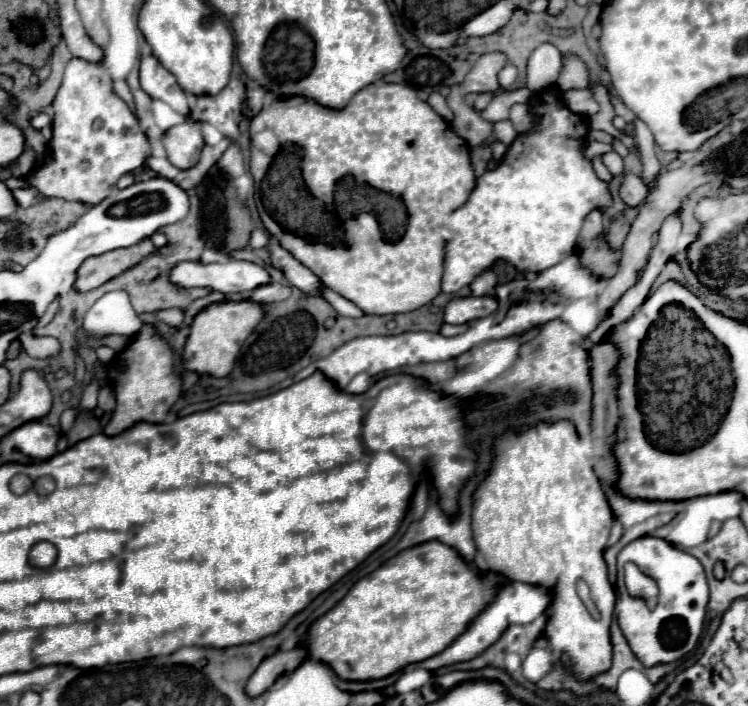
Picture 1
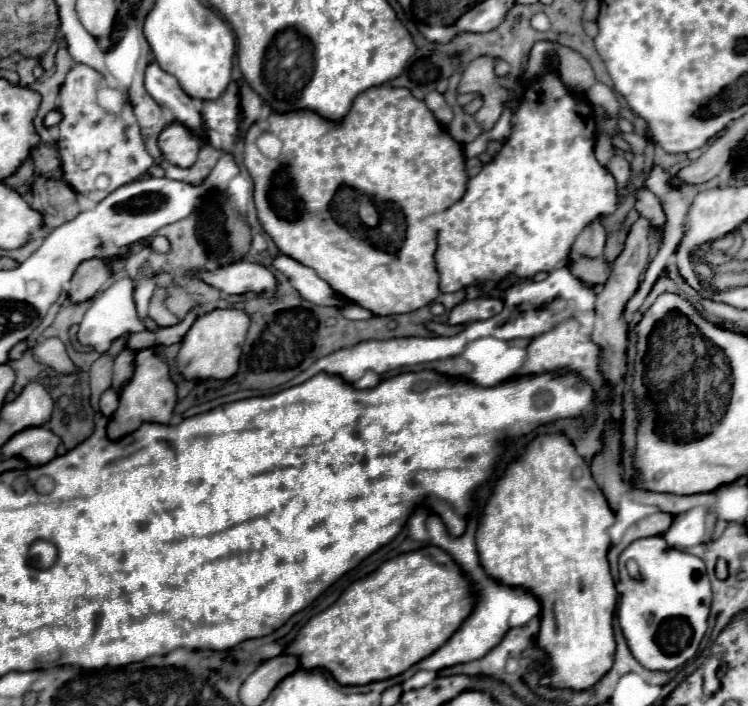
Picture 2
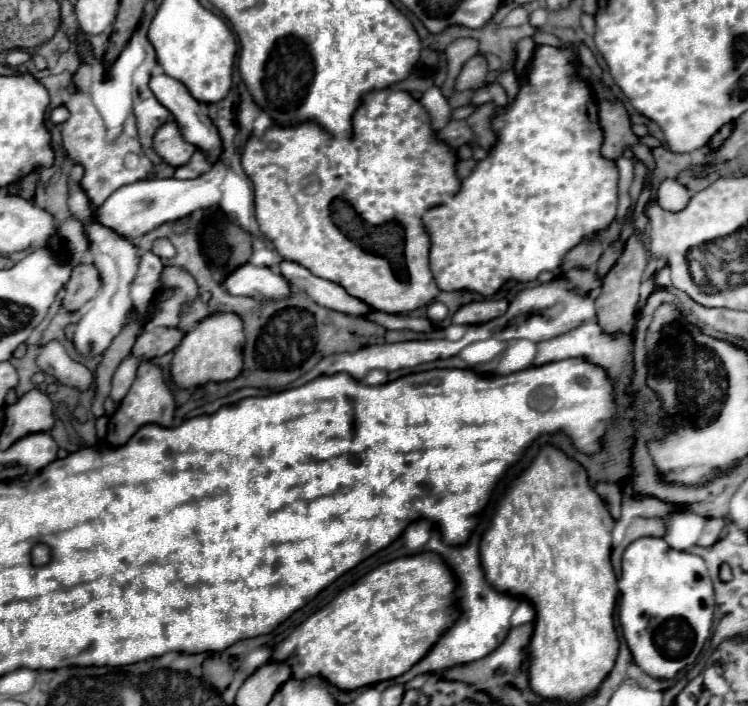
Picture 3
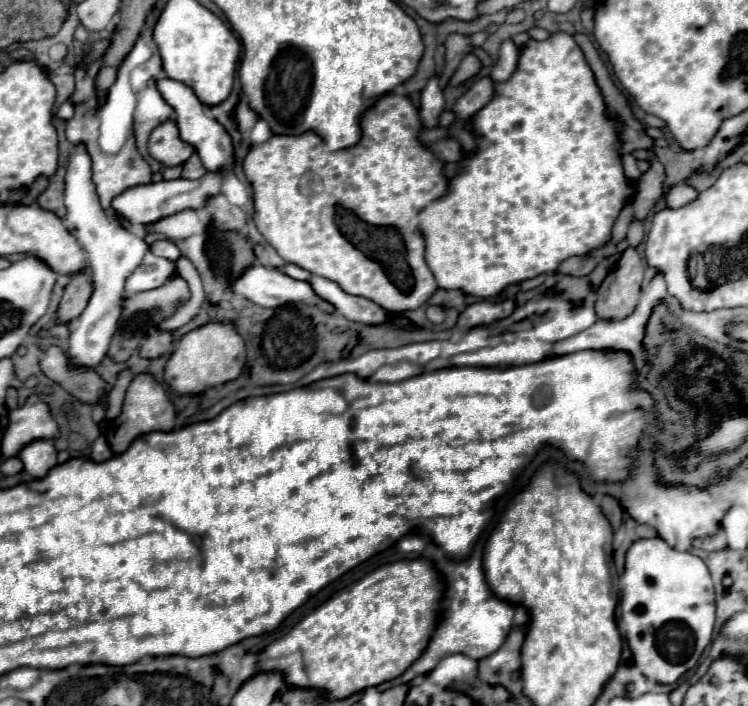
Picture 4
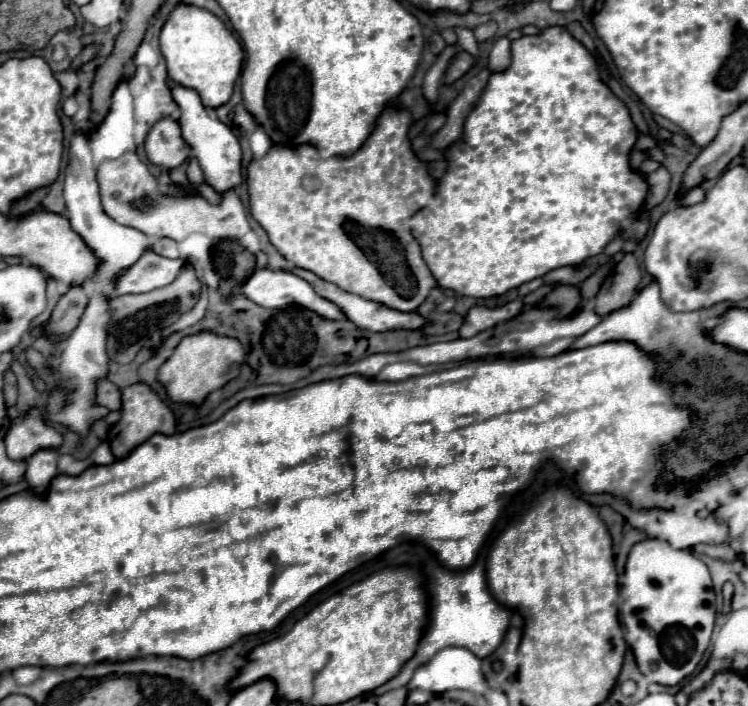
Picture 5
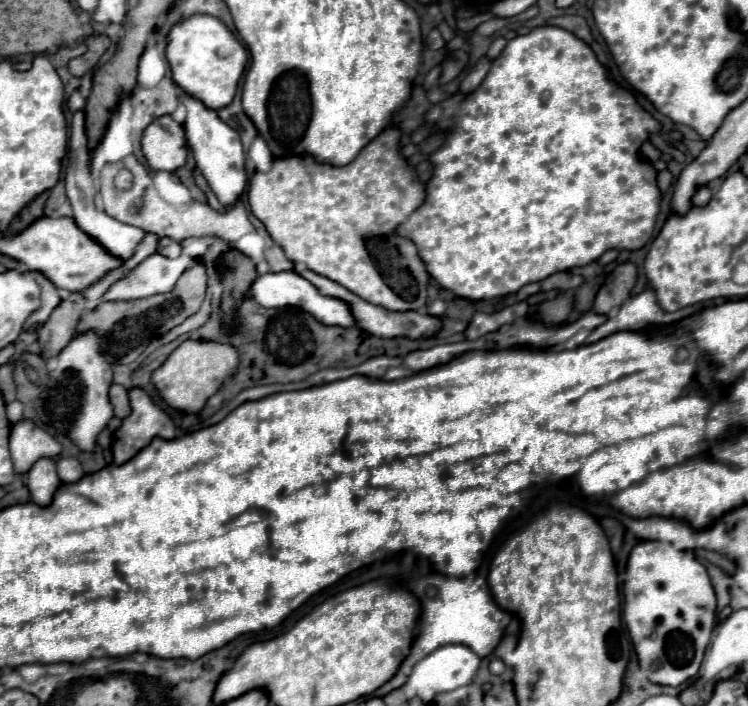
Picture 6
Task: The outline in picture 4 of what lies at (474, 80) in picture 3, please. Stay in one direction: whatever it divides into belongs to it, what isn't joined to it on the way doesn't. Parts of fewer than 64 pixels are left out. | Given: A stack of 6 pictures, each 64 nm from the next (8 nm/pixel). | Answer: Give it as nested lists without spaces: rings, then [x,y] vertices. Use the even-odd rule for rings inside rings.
[[[466,54],[466,56],[462,58],[460,66],[456,68],[456,72],[452,74],[452,78],[450,78],[450,86],[458,86],[458,84],[462,84],[464,80],[472,78],[474,74],[478,74],[478,70],[480,70],[480,60],[478,60],[474,54]]]

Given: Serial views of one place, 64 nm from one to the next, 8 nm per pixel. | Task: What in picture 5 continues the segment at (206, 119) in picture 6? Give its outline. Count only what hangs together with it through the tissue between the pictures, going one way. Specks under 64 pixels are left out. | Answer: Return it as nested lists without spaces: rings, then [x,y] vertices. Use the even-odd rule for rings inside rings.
[[[168,82],[172,86],[172,96],[176,98],[176,104],[180,106],[180,128],[182,128],[182,136],[188,142],[188,146],[192,148],[192,154],[198,158],[200,168],[204,172],[206,182],[218,192],[224,194],[236,186],[240,186],[244,182],[242,176],[242,148],[238,138],[232,134],[232,130],[222,124],[213,113],[214,110],[202,106],[200,96],[190,90],[190,88],[182,88],[176,82]]]

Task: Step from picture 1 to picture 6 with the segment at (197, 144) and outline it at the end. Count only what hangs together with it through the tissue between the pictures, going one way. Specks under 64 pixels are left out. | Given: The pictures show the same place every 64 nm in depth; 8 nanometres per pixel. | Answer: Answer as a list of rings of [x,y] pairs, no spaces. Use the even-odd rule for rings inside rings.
[[[168,114],[152,120],[142,134],[142,152],[154,172],[178,170],[188,156],[184,128]]]

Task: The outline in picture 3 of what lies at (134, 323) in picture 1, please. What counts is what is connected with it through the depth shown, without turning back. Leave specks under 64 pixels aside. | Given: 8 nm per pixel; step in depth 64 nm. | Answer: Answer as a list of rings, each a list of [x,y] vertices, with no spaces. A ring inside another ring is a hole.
[[[74,162],[70,176],[68,176],[68,186],[70,186],[68,208],[70,208],[70,218],[84,224],[86,238],[88,238],[88,252],[80,258],[80,262],[94,264],[98,268],[102,286],[100,286],[98,294],[82,308],[80,318],[76,322],[76,332],[74,332],[72,342],[74,342],[74,350],[78,354],[82,354],[84,358],[94,358],[94,356],[100,356],[110,346],[114,336],[118,336],[122,326],[128,322],[128,310],[132,310],[132,306],[134,306],[130,300],[130,284],[132,284],[132,278],[136,276],[136,270],[140,264],[140,248],[136,244],[132,244],[132,240],[120,236],[112,228],[106,228],[94,220],[94,206],[92,206],[86,190],[80,184],[82,176],[84,176],[82,164]]]

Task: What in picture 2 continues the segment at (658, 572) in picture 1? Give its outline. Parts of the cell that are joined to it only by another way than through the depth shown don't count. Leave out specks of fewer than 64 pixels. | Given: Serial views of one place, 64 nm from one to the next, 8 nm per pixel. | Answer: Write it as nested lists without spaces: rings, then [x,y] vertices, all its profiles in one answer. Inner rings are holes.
[[[662,536],[634,540],[620,554],[618,622],[634,658],[646,670],[672,672],[692,660],[708,630],[712,604],[706,566],[698,556],[670,548]],[[636,560],[640,580],[632,582],[626,562]]]

